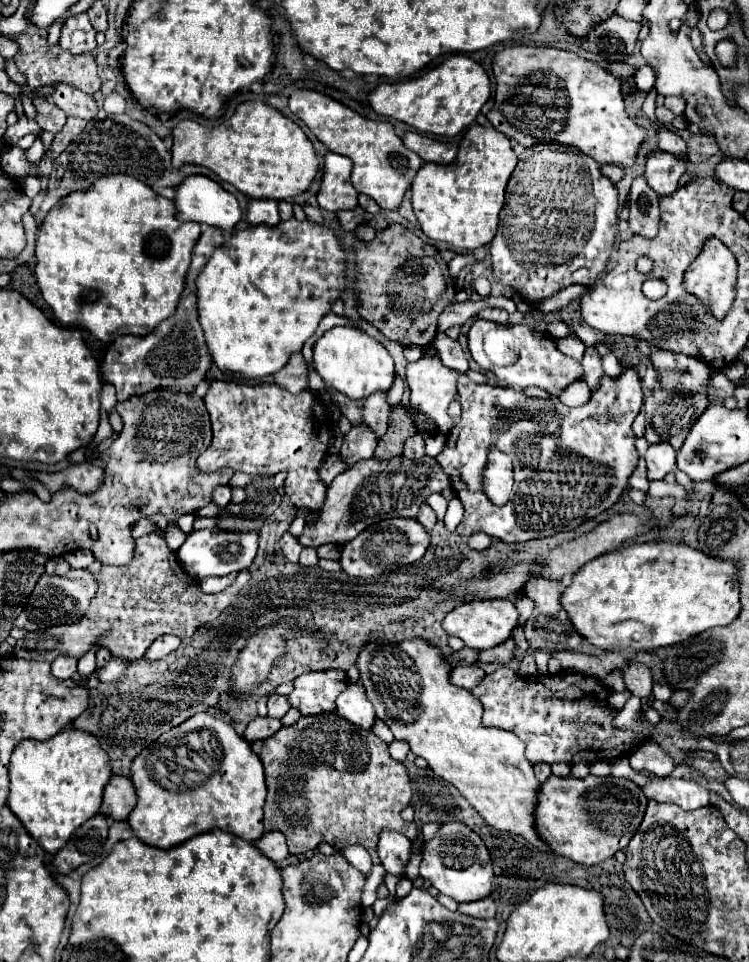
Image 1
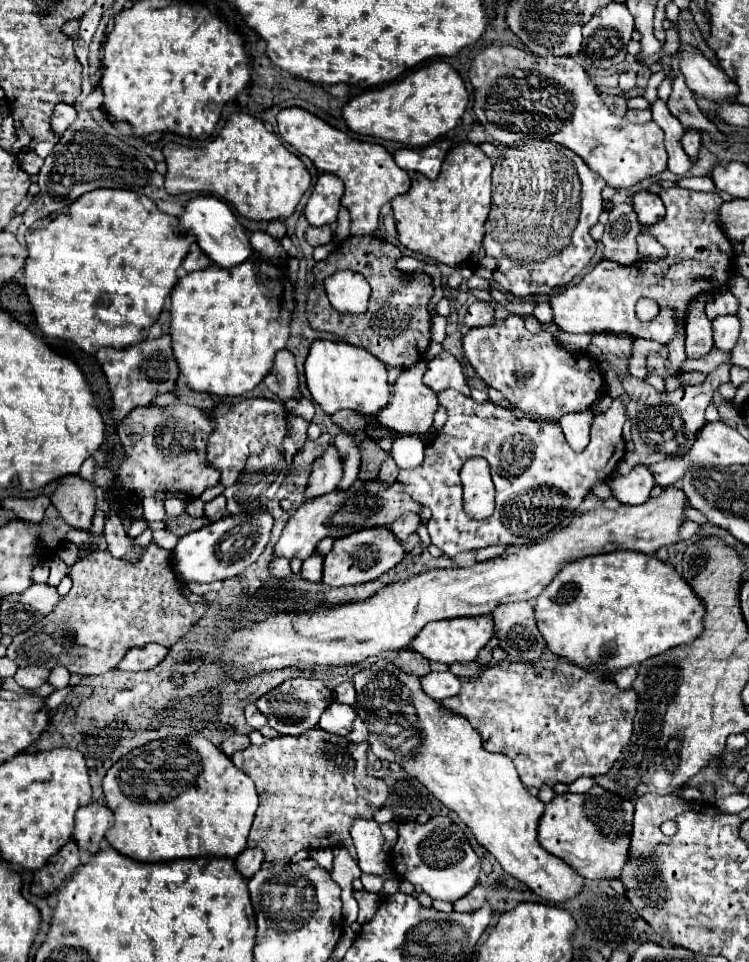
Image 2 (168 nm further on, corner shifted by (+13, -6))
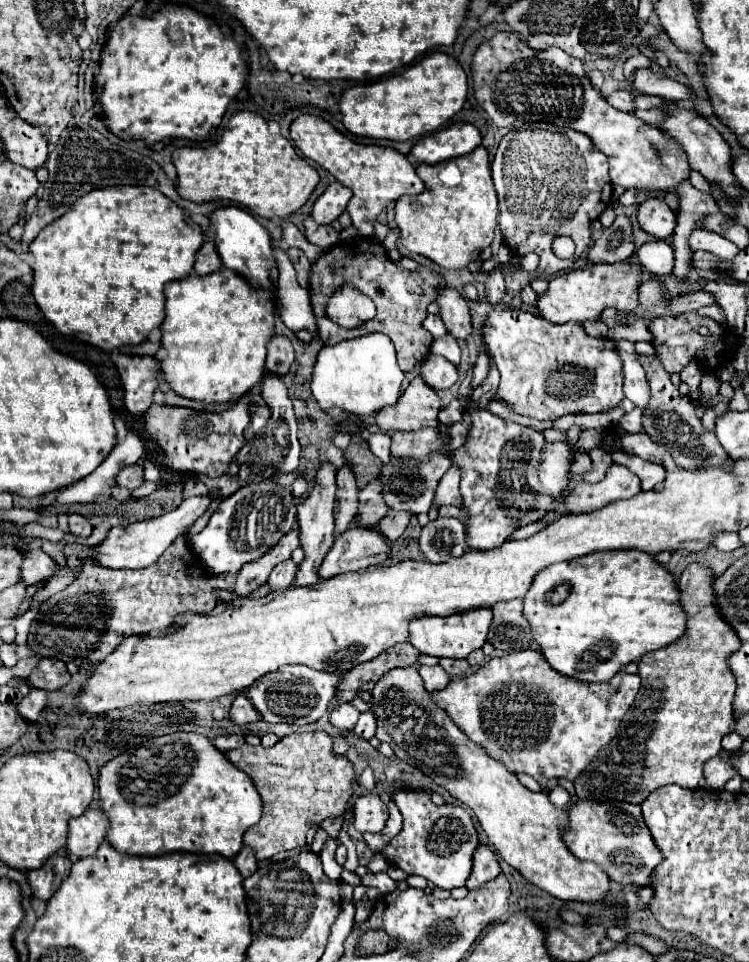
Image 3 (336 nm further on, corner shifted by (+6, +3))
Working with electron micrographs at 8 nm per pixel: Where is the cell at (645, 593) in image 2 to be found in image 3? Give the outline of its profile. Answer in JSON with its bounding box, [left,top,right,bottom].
[523,550,687,682]

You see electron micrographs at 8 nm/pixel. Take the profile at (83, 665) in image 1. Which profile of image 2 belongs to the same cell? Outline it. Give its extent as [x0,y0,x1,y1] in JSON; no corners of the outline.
[48,667,70,689]

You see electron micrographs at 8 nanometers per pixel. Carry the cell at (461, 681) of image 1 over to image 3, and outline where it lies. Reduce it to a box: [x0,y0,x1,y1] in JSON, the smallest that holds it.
[419,666,451,692]

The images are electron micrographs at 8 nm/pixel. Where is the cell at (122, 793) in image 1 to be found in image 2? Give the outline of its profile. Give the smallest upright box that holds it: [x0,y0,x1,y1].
[72,803,114,855]

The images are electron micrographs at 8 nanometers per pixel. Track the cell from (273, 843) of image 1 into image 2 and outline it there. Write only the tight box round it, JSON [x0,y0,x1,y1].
[236,849,264,879]

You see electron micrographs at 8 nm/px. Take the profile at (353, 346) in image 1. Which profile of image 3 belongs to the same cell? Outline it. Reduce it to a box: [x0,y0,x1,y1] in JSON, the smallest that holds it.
[311,332,403,416]

